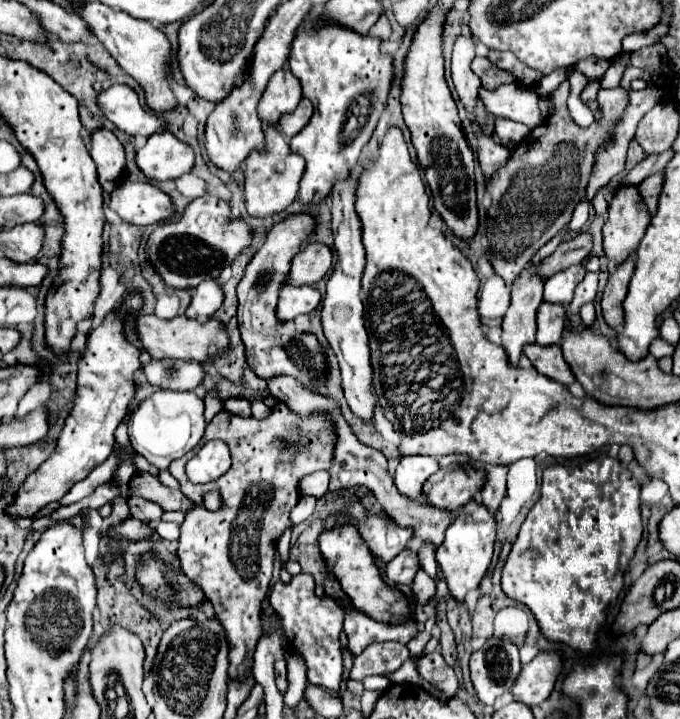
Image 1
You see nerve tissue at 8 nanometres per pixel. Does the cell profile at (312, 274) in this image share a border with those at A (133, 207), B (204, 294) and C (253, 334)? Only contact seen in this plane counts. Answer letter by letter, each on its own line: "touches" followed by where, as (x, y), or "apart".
A: apart
B: apart
C: touches (292, 260)

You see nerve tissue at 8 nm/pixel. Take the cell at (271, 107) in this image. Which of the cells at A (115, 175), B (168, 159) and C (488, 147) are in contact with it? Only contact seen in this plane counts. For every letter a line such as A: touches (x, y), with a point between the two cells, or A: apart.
A: apart
B: apart
C: apart

